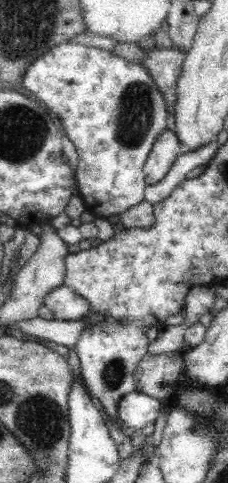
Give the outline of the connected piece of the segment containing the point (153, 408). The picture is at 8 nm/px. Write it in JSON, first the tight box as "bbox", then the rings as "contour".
{"bbox":[116,391,166,431],"contour":[[[130,391],[128,395],[124,395],[118,401],[116,419],[122,423],[124,429],[138,431],[138,429],[144,429],[146,425],[154,423],[164,407],[166,405],[162,401],[158,401],[158,399],[150,397],[150,395]]]}

